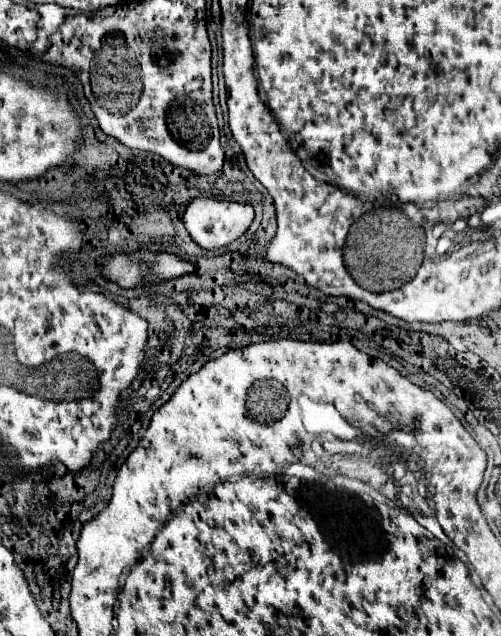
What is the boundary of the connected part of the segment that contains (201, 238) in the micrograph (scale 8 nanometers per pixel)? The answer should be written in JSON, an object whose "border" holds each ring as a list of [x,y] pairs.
{"border":[[[195,197],[193,201],[189,201],[185,215],[183,215],[183,223],[185,223],[189,235],[203,249],[215,249],[215,247],[229,245],[231,241],[235,241],[237,237],[241,237],[249,229],[251,221],[253,221],[253,207],[251,205],[217,201],[217,199],[209,199],[209,197]]]}

